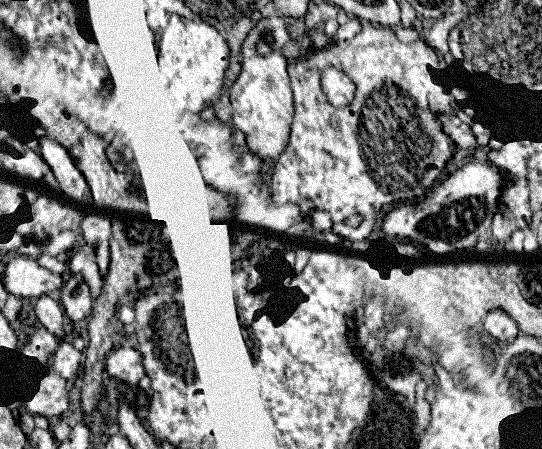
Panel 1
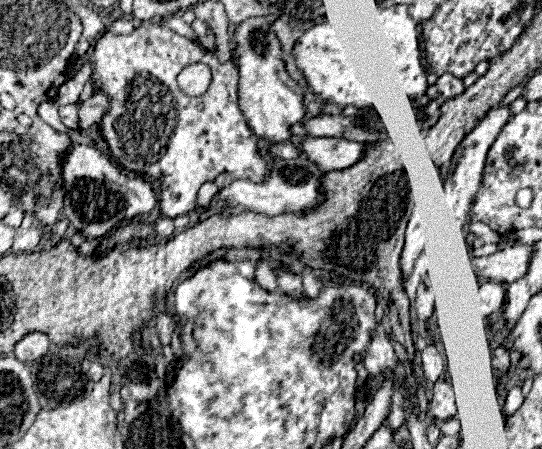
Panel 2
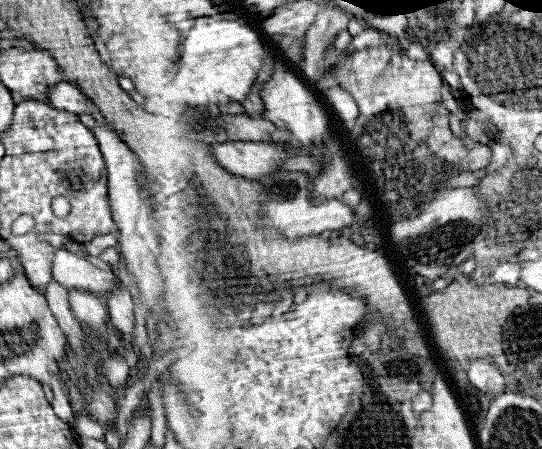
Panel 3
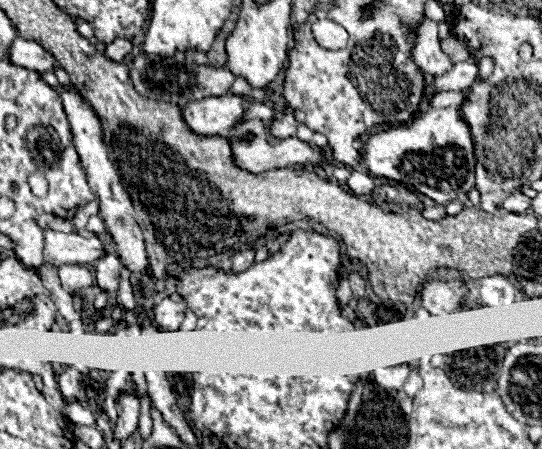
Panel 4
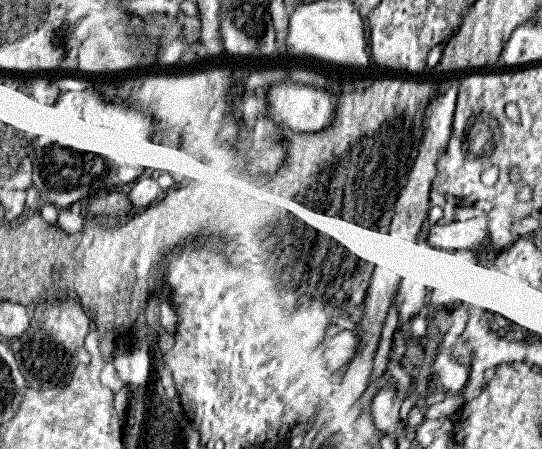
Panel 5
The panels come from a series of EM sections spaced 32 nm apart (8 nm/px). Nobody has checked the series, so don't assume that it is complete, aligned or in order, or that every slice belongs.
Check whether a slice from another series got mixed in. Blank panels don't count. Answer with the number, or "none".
none

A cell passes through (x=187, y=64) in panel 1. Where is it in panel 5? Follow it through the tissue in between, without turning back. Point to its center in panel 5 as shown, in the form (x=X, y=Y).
(x=328, y=43)

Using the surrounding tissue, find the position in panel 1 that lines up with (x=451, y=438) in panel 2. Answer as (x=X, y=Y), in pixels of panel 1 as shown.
(x=40, y=433)

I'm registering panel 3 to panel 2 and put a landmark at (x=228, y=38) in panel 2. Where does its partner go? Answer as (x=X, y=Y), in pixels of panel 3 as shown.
(x=306, y=53)

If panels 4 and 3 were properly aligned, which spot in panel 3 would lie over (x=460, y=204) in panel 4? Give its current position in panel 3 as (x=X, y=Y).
(x=450, y=278)

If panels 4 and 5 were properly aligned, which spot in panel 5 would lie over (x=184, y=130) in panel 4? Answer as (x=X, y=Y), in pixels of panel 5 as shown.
(x=339, y=126)

